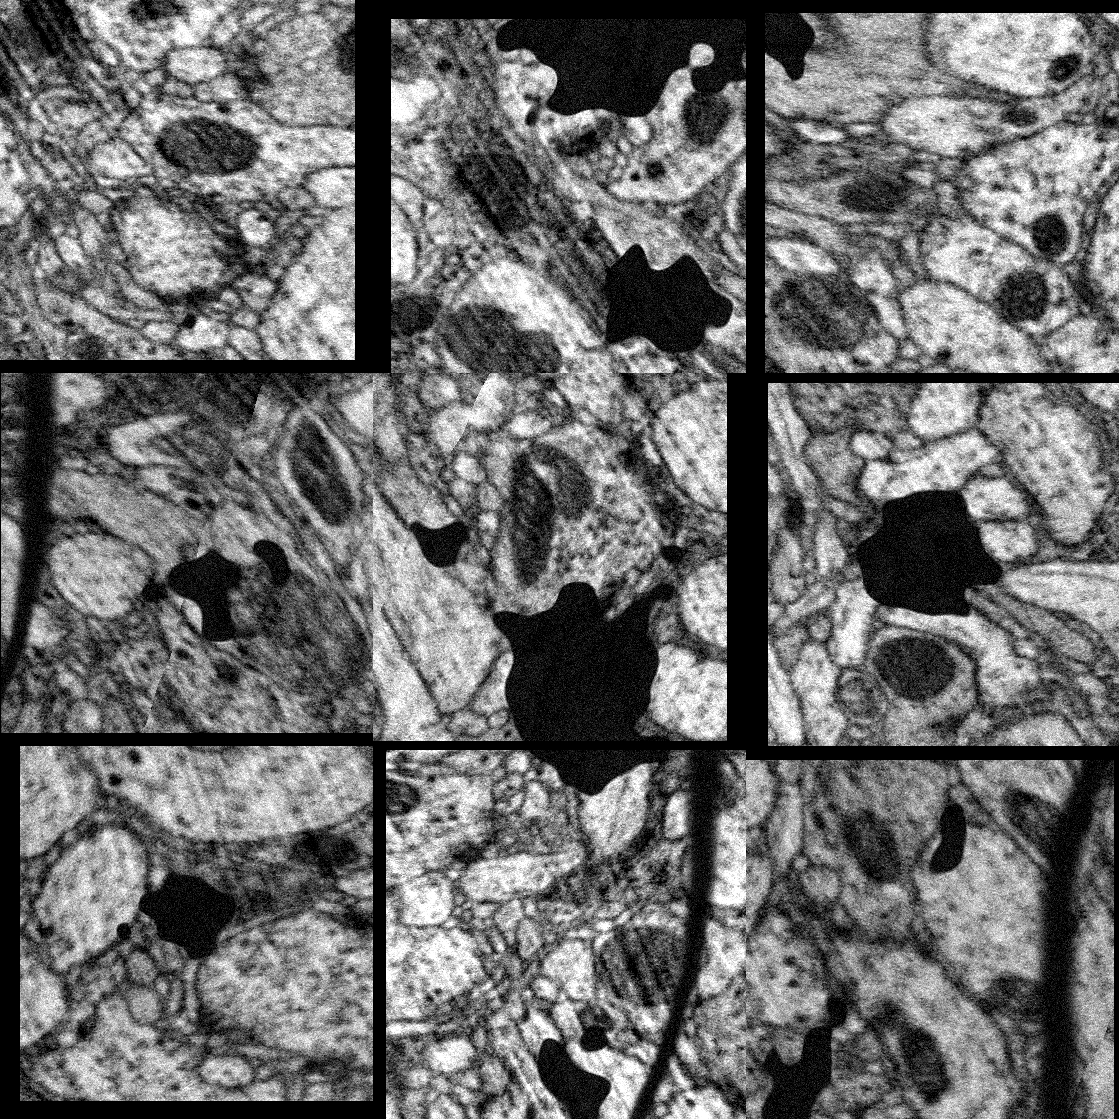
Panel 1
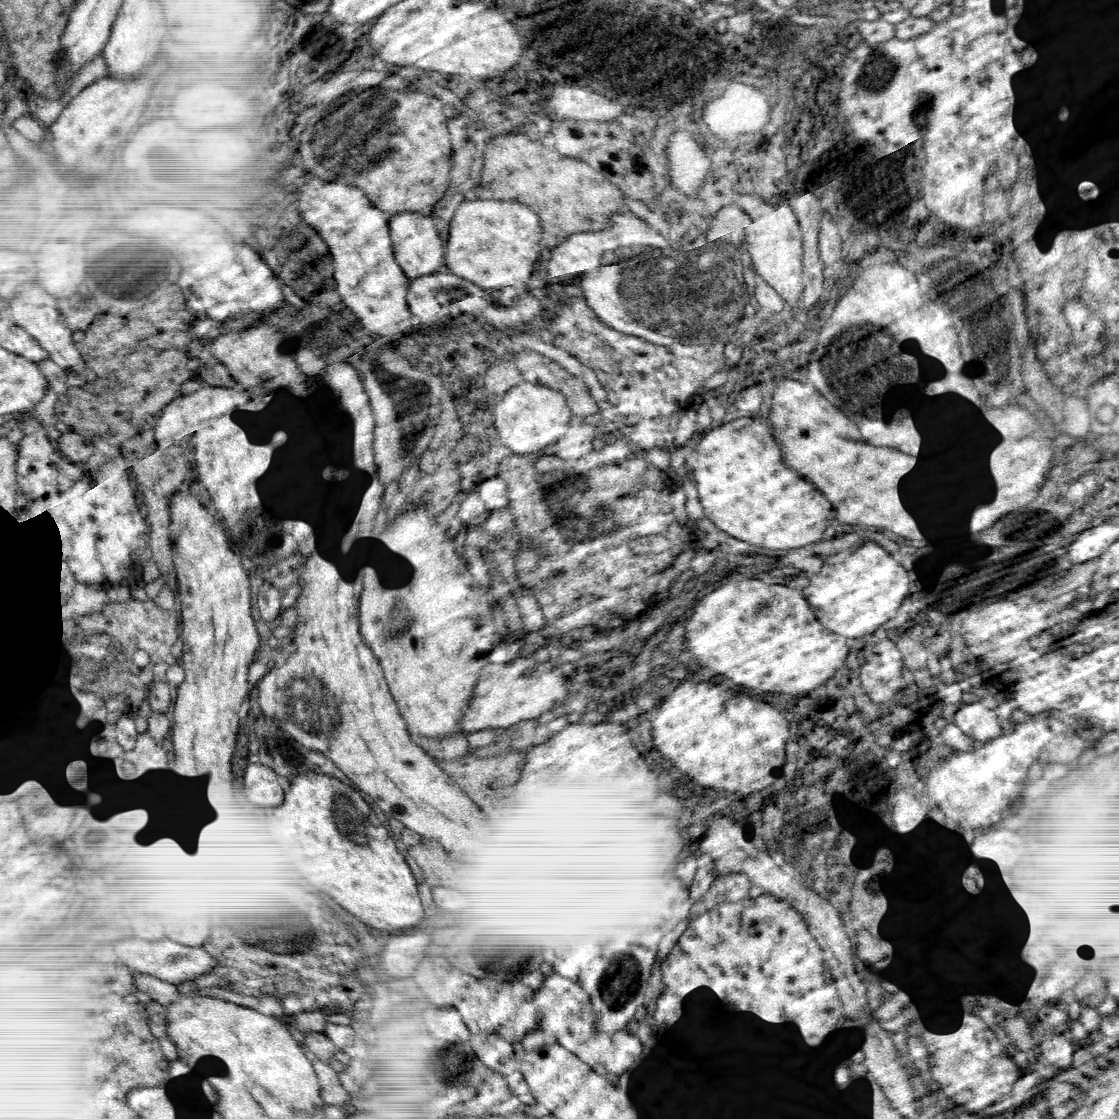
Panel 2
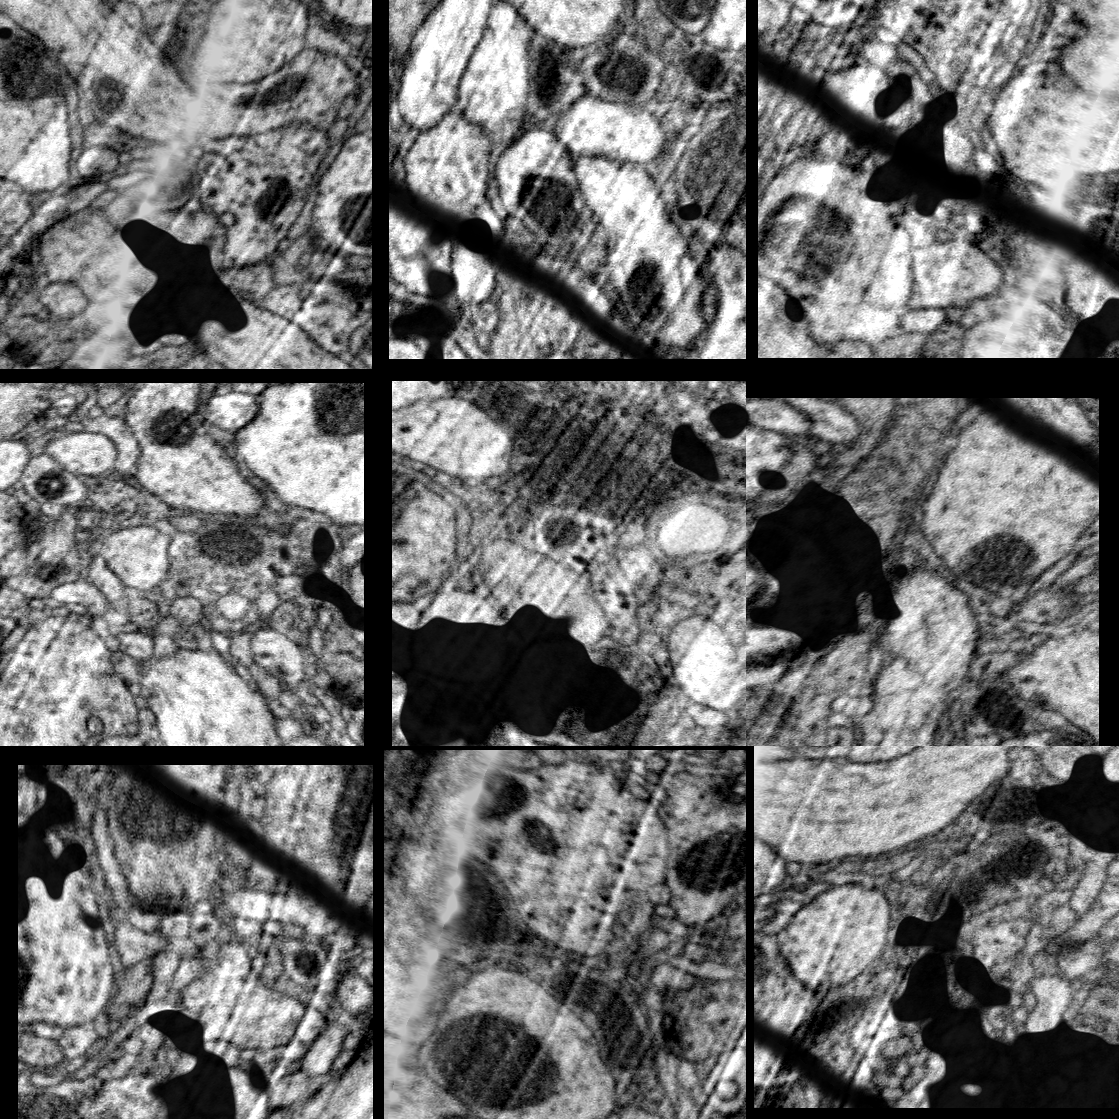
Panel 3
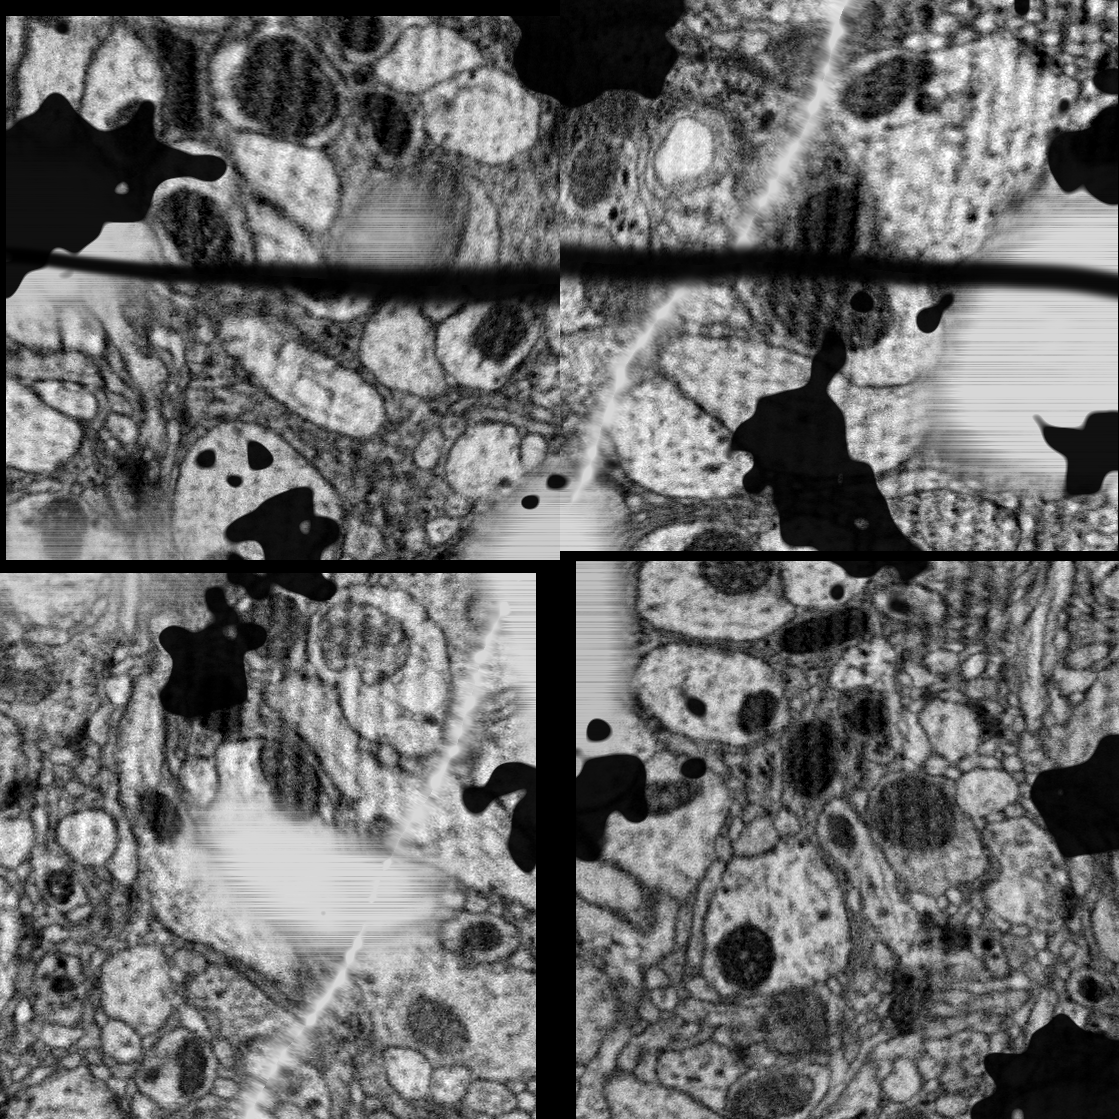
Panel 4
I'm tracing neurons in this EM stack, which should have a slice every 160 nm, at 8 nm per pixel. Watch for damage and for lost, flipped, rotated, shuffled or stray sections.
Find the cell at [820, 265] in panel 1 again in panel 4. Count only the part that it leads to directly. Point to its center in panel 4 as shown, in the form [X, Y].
[410, 1073]

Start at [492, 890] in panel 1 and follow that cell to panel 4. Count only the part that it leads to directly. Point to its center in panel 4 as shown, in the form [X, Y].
[87, 837]

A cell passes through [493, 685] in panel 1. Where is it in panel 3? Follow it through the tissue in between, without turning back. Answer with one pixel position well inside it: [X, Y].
[947, 275]

